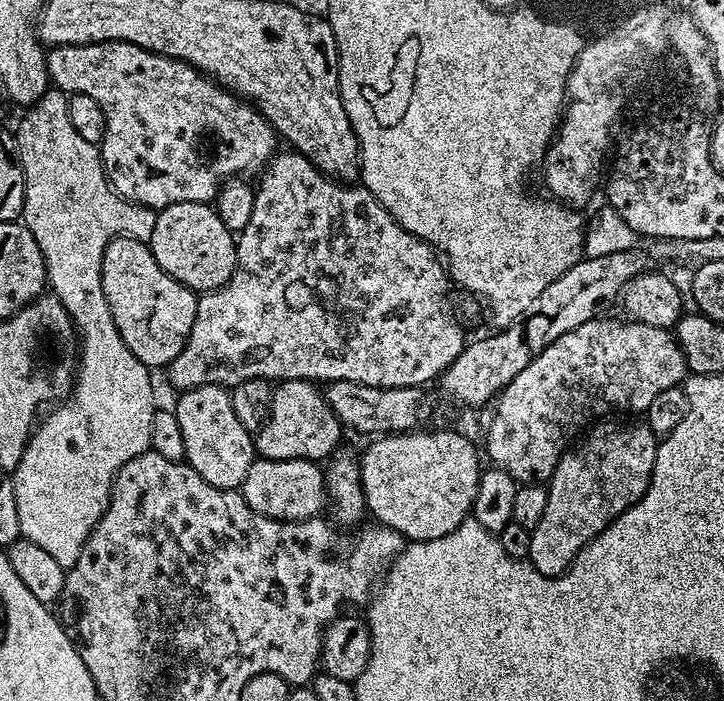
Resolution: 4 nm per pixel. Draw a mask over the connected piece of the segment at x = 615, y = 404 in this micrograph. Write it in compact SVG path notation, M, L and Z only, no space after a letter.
M604 319L585 320L578 330L562 334L558 342L550 342L546 350L535 353L526 370L511 380L495 401L496 413L488 424L488 456L492 459L489 461L506 470L517 485L551 480L561 454L569 447L568 439L579 437L597 418L607 417L604 415L608 404L620 412L644 412L656 396L670 391L676 383L677 387L689 375L680 344L669 329L646 326L636 320Z

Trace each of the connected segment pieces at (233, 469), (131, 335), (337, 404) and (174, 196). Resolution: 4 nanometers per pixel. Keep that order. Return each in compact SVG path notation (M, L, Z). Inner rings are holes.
M207 384L181 391L179 396L174 411L178 427L182 429L184 460L198 470L210 486L239 489L246 478L246 470L250 470L258 453L253 433L248 432L234 415L231 391L219 384Z
M116 236L102 254L102 294L122 342L149 370L167 369L178 354L196 317L197 293L178 282L154 258L151 248L142 240L129 236Z
M345 380L327 381L323 389L330 410L339 418L345 429L353 428L367 438L379 438L398 432L419 429L432 416L432 400L423 387L379 388Z
M107 40L101 44L58 44L49 47L46 52L46 63L49 81L60 91L69 94L90 94L90 98L94 98L94 102L98 102L98 106L102 106L102 114L106 114L106 126L108 127L108 135L98 146L100 160L104 163L104 173L108 175L108 182L114 191L123 196L124 199L131 200L133 204L141 204L147 208L157 210L178 202L207 204L215 201L220 194L220 189L223 188L227 180L240 178L248 174L244 172L257 171L256 173L259 173L278 151L278 145L276 145L278 133L276 129L255 106L237 96L236 93L223 88L221 84L217 84L211 76L205 76L203 72L181 60L172 60L168 56L159 56L157 52L151 52L142 46L134 46L117 40Z

